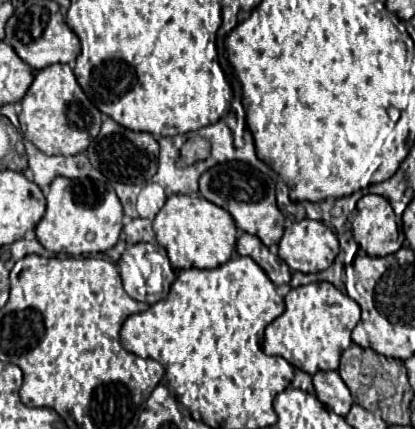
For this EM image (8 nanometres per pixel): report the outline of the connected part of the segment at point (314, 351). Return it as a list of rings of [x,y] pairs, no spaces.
[[[329,282],[291,288],[285,296],[285,312],[265,328],[263,350],[269,356],[283,356],[289,364],[311,376],[319,370],[337,370],[341,352],[353,344],[351,330],[360,319],[359,304]]]

